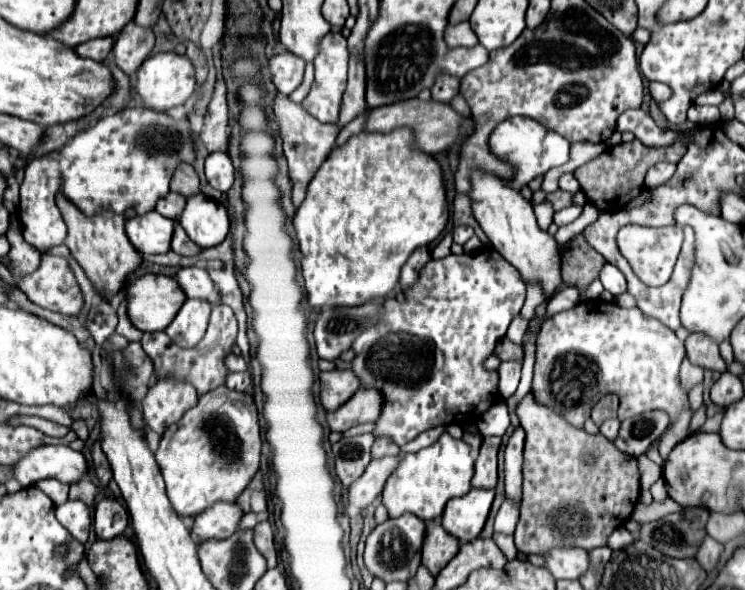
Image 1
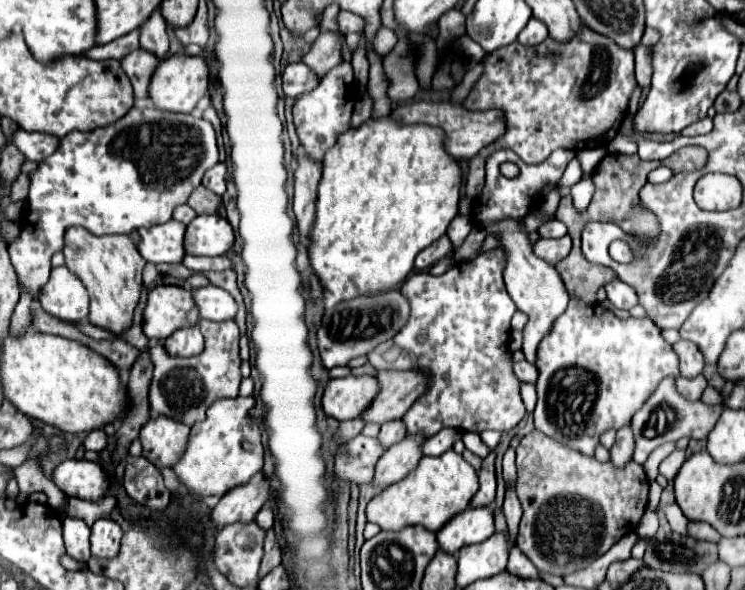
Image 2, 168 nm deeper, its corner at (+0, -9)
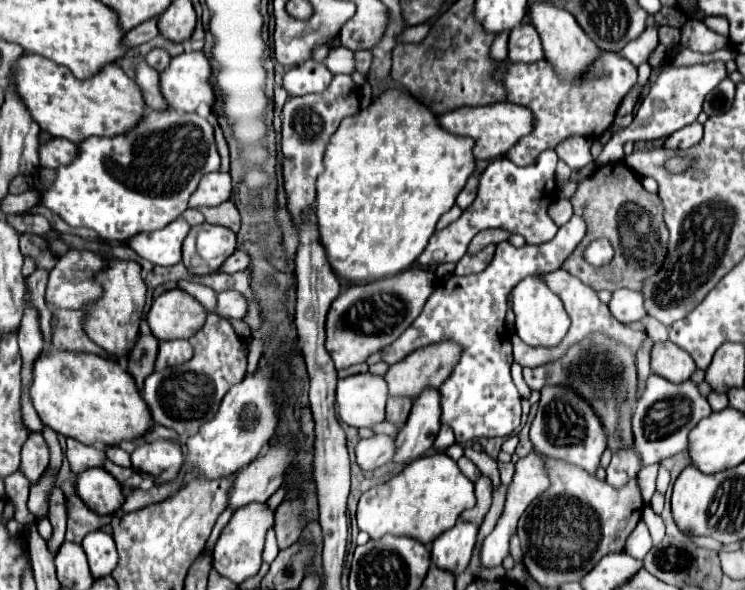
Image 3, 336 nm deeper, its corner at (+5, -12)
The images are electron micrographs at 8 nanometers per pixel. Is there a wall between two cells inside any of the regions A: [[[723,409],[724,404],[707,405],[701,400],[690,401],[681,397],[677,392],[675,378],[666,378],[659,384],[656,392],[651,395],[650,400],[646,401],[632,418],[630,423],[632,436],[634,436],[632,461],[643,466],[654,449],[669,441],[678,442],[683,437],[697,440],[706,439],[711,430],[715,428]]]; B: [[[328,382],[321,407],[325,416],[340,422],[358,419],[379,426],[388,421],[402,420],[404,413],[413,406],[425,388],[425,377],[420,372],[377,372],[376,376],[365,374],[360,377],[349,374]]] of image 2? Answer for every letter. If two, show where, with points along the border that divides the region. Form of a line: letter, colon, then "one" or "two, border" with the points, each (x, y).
A: one
B: two, border (376, 376), (377, 389), (370, 402), (357, 416), (358, 418)

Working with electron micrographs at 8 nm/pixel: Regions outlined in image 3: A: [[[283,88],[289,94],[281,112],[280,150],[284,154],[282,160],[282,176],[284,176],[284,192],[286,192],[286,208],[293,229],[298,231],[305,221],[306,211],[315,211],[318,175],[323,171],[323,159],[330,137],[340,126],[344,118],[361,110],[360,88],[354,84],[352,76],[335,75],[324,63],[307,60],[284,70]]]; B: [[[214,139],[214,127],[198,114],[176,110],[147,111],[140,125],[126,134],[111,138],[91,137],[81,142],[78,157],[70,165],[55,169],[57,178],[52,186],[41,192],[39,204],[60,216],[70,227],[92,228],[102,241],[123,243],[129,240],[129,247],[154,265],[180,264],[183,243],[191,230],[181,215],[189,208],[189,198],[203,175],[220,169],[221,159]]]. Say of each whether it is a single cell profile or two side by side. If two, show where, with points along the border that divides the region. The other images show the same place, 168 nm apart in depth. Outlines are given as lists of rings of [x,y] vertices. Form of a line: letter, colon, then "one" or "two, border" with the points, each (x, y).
A: two, border (335, 75), (322, 91), (289, 96)
B: two, border (180, 217), (178, 216), (173, 219), (164, 227), (152, 231), (142, 231), (128, 239)

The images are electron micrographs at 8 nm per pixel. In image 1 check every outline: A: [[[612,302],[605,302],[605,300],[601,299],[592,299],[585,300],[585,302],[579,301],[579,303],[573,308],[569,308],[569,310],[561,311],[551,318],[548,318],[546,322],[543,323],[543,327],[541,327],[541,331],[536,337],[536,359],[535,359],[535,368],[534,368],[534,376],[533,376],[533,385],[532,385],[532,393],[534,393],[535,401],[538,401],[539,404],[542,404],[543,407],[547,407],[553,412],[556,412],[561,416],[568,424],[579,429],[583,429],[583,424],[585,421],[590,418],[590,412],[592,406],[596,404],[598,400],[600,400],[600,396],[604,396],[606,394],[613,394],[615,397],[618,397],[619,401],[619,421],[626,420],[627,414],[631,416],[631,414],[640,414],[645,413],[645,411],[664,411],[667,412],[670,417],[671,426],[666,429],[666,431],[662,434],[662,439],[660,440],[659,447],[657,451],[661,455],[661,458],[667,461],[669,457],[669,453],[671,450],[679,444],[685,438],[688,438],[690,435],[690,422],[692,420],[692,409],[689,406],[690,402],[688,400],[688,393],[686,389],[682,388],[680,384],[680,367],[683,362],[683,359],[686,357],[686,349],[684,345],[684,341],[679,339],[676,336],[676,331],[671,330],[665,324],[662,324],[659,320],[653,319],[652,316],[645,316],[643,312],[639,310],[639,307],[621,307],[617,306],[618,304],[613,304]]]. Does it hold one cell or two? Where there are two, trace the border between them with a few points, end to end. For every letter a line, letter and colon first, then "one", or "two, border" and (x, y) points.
A: one

